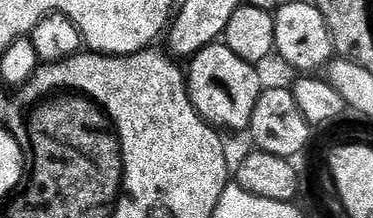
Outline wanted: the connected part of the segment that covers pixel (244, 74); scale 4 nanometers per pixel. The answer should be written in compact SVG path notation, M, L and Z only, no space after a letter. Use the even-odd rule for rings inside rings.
M216 41L197 52L186 68L187 91L201 118L216 129L246 132L251 125L253 109L265 82L259 76L260 68L245 61L227 47L226 42Z

